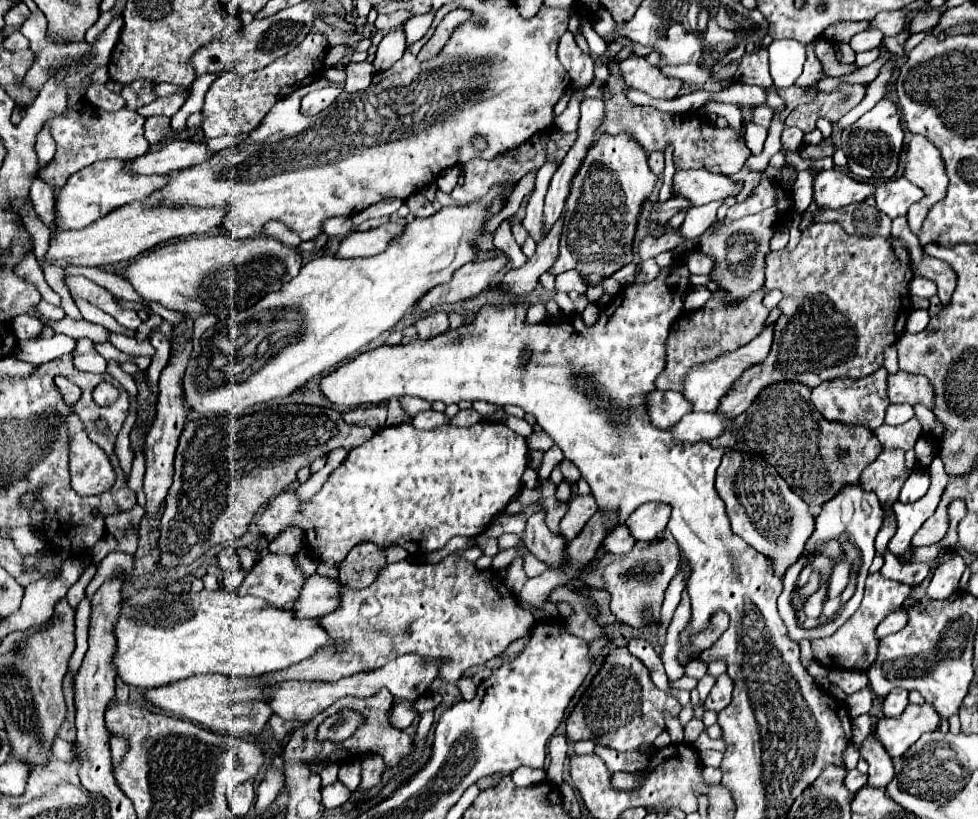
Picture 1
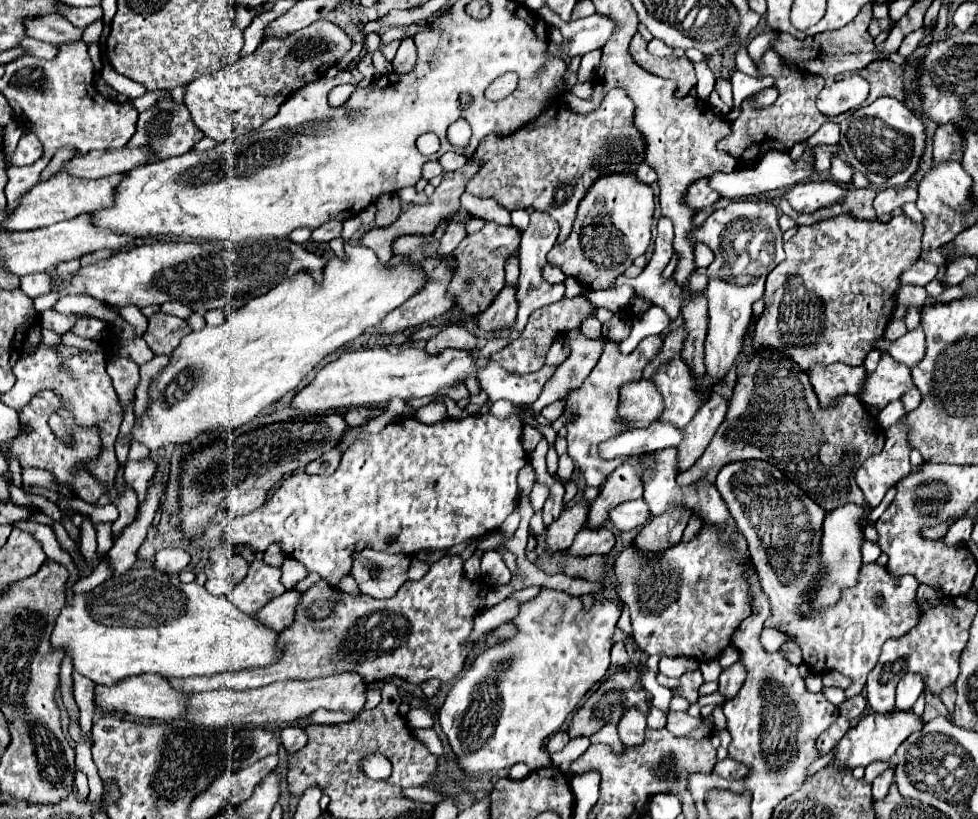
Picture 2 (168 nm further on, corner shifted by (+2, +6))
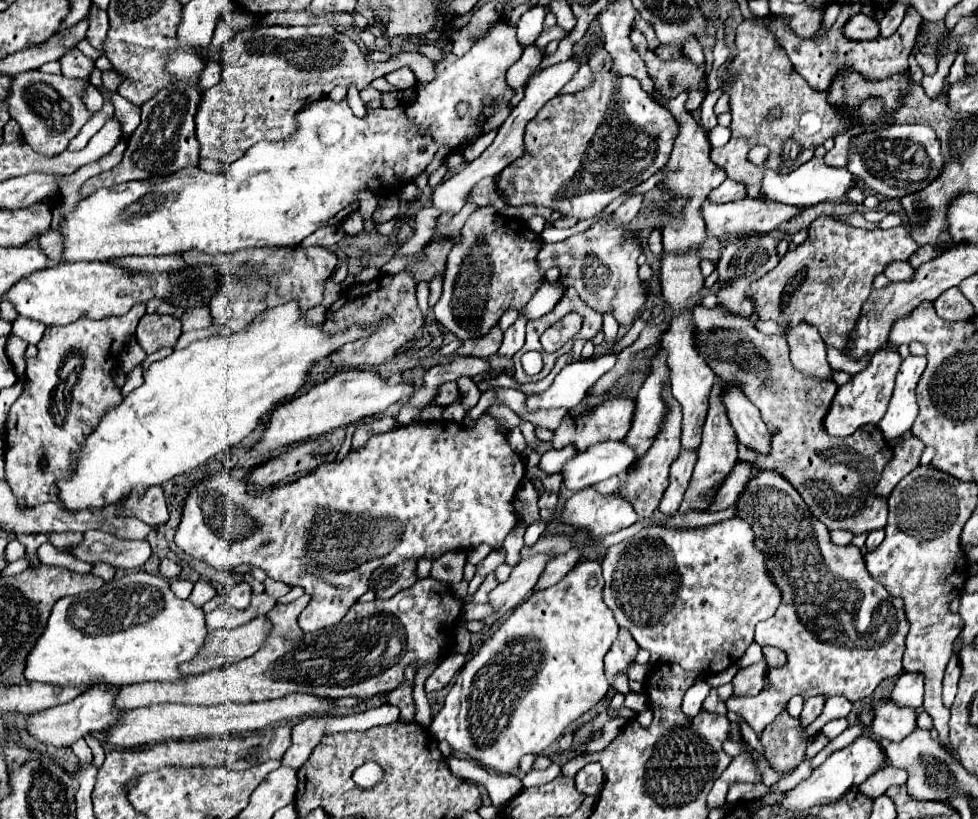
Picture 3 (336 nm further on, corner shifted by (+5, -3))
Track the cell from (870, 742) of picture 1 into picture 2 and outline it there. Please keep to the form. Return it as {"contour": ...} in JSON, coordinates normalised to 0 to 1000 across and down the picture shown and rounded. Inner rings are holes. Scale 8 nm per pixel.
{"contour":[[[906,940],[904,945],[900,945],[900,947],[892,955],[892,972],[894,972],[894,977],[906,974],[912,952],[914,952],[914,940]]]}

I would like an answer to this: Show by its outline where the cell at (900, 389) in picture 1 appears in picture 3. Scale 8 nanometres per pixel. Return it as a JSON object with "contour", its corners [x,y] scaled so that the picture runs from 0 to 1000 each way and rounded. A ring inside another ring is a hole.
{"contour":[[[907,416],[907,421],[901,424],[901,429],[897,429],[897,433],[893,433],[891,443],[880,455],[876,455],[868,468],[858,473],[858,477],[848,497],[848,504],[844,509],[844,524],[848,526],[848,531],[866,534],[866,531],[874,529],[876,521],[880,521],[880,519],[889,519],[889,516],[897,519],[903,512],[905,497],[913,482],[915,458],[919,453],[919,446],[921,446],[921,433]]]}

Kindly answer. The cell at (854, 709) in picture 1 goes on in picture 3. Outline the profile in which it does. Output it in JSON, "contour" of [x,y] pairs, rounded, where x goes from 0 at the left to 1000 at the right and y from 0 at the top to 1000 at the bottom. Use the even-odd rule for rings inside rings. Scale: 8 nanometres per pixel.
{"contour":[[[778,575],[768,582],[756,604],[754,631],[764,636],[772,651],[772,668],[782,678],[782,697],[786,707],[799,722],[799,741],[784,758],[778,758],[772,766],[772,783],[776,788],[790,788],[805,797],[805,812],[799,817],[788,817],[788,839],[778,844],[772,851],[747,851],[741,856],[743,866],[758,873],[776,897],[805,861],[811,849],[831,851],[831,849],[860,849],[870,858],[889,851],[895,839],[907,829],[921,822],[921,802],[925,792],[925,778],[929,773],[929,756],[921,731],[909,726],[905,717],[891,707],[884,683],[878,668],[874,665],[854,665],[850,663],[848,646],[831,631],[819,604],[794,578]],[[833,707],[854,707],[848,714],[842,714],[833,722]]]}

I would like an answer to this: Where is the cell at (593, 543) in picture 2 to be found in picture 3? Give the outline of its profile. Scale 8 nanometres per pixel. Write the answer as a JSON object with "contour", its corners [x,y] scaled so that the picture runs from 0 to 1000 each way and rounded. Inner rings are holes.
{"contour":[[[584,670],[578,678],[572,678],[570,683],[563,683],[551,707],[551,712],[547,714],[547,719],[559,719],[567,712],[572,712],[586,692],[590,692],[590,687],[594,687],[596,675],[592,670]]]}

